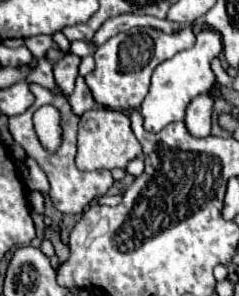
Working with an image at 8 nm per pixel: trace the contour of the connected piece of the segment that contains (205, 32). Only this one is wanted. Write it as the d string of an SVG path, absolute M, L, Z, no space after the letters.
M206 27L206 29L202 29L202 31L196 33L196 43L194 43L192 49L184 49L184 51L176 53L172 59L162 61L154 69L152 83L150 83L150 91L148 91L146 99L140 105L140 113L144 117L144 129L146 131L158 133L168 123L174 123L174 121L182 121L184 119L186 105L196 95L206 93L214 85L216 75L214 75L210 63L220 53L222 53L222 37L218 35L218 31Z

